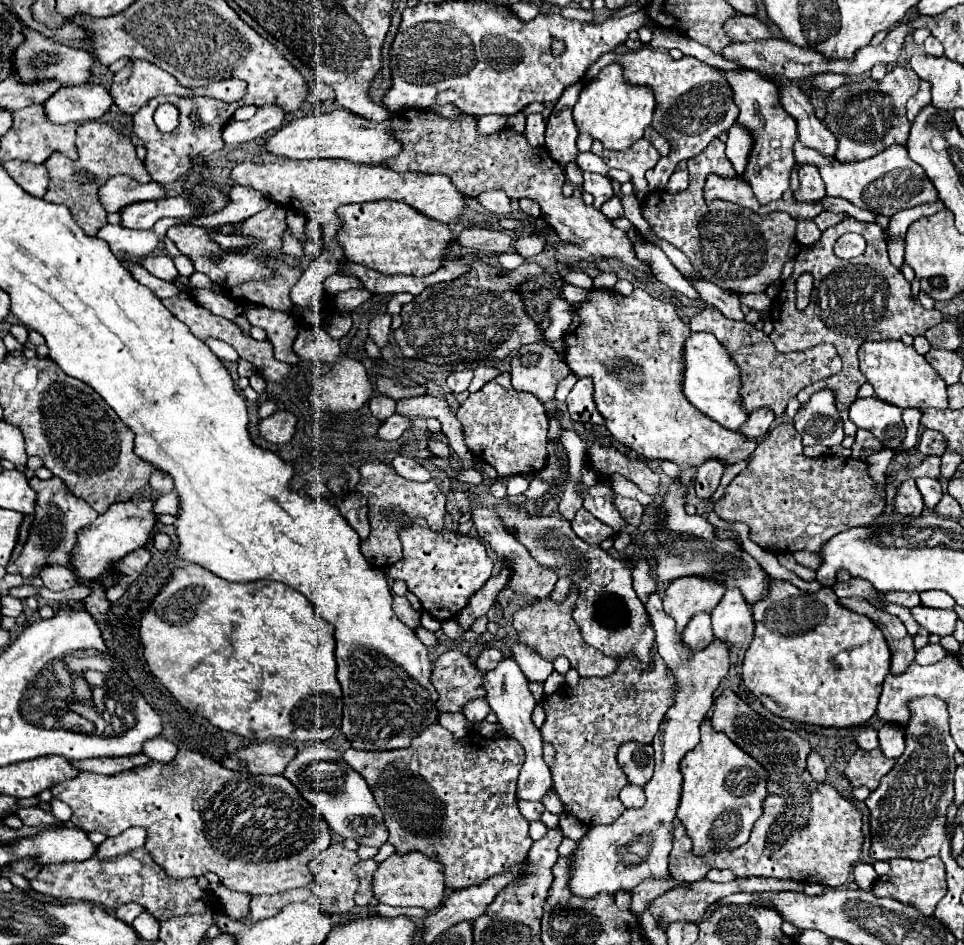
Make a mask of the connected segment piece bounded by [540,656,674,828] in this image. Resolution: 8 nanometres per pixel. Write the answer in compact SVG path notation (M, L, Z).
M654 656L652 668L640 668L636 660L622 660L618 668L610 676L602 678L586 678L582 676L578 686L560 686L554 694L546 696L542 706L546 712L546 720L540 728L546 744L554 746L556 756L550 766L552 772L552 790L564 804L564 812L576 816L588 828L596 824L612 824L626 808L622 806L618 794L628 784L622 768L618 768L618 748L624 742L636 741L641 744L652 744L654 734L658 732L660 722L666 716L668 704L672 704L672 684L674 680L668 676L664 662L660 656Z

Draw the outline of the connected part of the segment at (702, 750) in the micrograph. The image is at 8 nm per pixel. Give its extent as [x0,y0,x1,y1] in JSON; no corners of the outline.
[676,720,768,856]

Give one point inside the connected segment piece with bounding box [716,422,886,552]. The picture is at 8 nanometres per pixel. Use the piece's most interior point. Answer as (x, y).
(790, 502)

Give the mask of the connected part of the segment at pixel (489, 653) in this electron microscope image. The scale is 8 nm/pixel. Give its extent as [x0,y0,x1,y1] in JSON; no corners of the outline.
[474,648,502,670]

